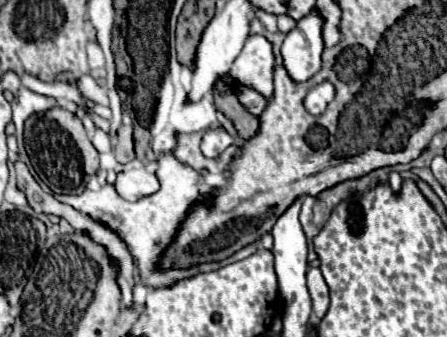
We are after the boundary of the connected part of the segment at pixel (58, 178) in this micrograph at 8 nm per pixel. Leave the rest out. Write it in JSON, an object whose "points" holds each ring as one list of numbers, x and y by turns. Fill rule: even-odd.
{"points":[[53,106,47,112,37,112,29,116,23,130,23,138,37,176,55,194,75,194,75,188,81,186,83,176,95,174,99,168,99,154,87,138,81,120,65,108]]}

